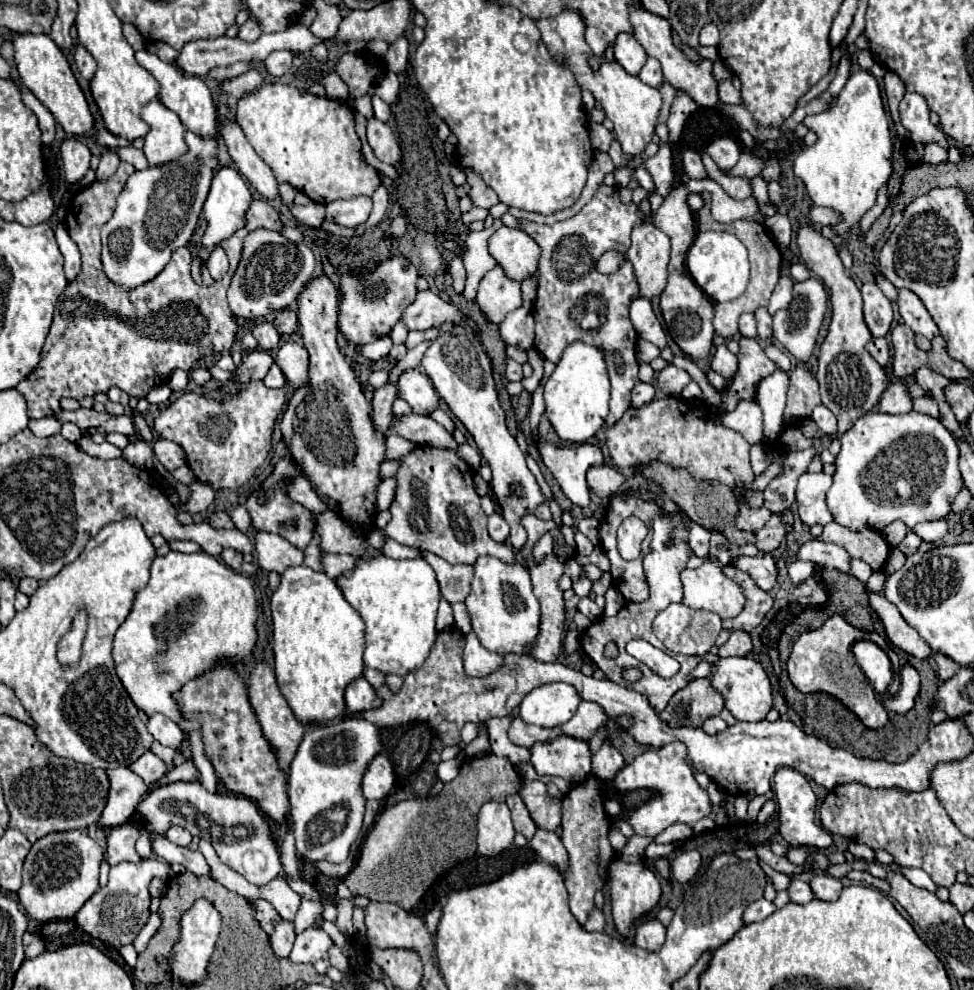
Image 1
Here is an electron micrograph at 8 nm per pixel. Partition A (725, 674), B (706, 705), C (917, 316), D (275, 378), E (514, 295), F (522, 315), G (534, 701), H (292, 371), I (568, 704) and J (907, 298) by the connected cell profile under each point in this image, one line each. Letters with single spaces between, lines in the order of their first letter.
A
B
C J
D
E
F
G I
H

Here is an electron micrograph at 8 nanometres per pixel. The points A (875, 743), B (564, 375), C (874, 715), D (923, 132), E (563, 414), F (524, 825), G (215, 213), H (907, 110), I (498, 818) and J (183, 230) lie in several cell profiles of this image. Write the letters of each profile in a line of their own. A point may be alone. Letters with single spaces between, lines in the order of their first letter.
A
B E
C
D H
F
G
I
J

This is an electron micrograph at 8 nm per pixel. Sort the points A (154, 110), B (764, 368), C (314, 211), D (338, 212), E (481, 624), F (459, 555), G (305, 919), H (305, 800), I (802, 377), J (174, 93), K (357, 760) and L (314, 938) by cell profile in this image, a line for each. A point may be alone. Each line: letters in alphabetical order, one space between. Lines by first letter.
A
B
C
D
E
F
G
H K
I
J
L

